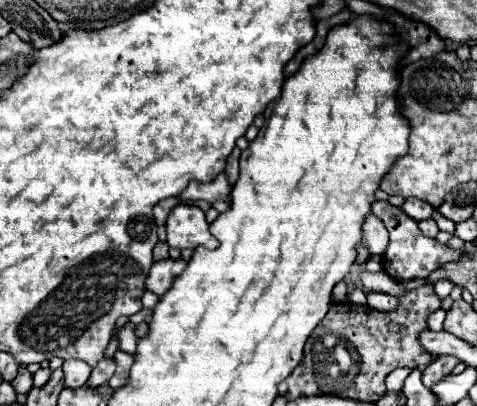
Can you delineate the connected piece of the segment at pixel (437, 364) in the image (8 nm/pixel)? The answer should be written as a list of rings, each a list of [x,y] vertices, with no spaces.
[[[440,355],[436,357],[422,373],[422,381],[426,387],[434,387],[442,377],[450,375],[452,369],[460,363],[460,359],[452,359],[450,355]]]

